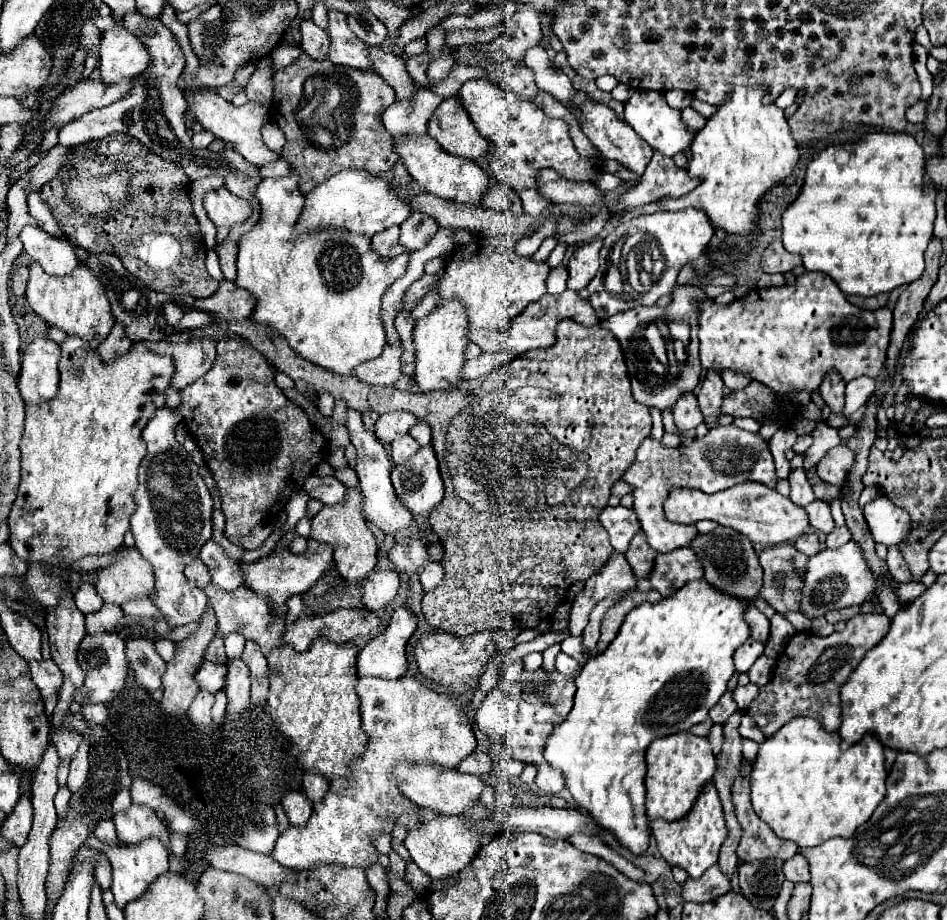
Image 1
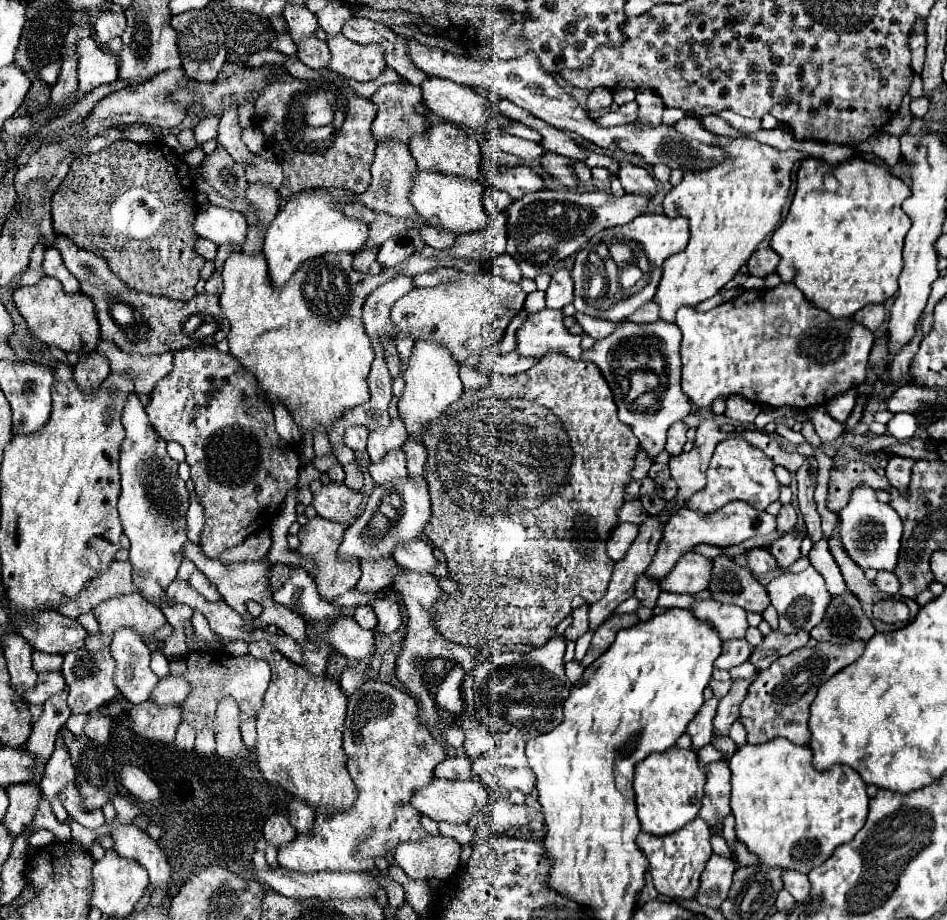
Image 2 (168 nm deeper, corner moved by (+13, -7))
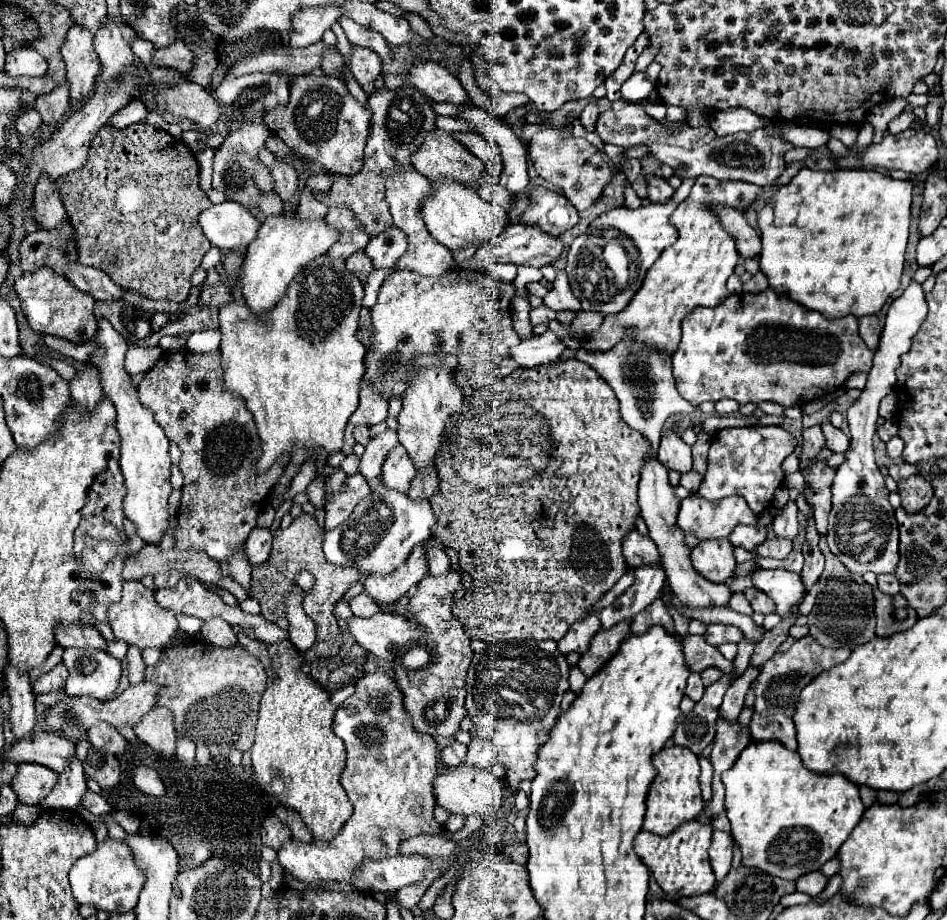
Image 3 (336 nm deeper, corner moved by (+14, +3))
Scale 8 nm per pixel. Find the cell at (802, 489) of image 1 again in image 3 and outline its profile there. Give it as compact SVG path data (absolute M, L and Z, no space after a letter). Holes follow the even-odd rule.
M790 501L784 507L782 515L778 515L774 519L772 527L774 527L776 537L780 537L780 539L790 539L792 541L798 535L798 507L796 507L794 501Z

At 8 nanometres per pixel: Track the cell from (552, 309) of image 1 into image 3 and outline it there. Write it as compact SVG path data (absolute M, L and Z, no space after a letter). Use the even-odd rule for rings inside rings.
M540 305L536 309L530 309L530 323L532 325L540 325L540 323L548 323L556 319L556 313L552 309L548 309L546 305Z

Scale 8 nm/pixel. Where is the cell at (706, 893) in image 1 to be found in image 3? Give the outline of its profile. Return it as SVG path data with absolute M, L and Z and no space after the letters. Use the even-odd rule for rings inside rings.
M714 831L712 833L712 847L710 847L710 863L716 873L716 879L720 881L722 877L728 875L730 863L732 863L732 835L726 831Z

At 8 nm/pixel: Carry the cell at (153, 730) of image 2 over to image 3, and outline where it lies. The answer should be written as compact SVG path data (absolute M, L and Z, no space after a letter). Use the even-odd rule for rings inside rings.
M150 709L142 721L134 727L134 733L142 743L152 747L164 757L172 757L176 751L176 731L170 711L166 709Z

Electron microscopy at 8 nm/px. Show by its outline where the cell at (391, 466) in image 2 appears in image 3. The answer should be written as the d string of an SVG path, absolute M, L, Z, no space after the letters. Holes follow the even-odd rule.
M402 445L394 447L394 451L390 451L390 455L382 465L384 485L396 491L408 491L414 477L416 477L416 471L414 471L414 465L410 463L410 457L406 455L406 449Z

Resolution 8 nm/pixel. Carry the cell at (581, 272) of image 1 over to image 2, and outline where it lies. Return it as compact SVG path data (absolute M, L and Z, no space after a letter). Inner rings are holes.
M559 269L551 275L545 301L549 309L563 309L567 303L573 301L573 277L569 269Z

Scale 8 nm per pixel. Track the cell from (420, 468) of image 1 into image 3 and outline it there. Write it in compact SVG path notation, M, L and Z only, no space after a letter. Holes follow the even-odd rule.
M380 487L378 491L372 491L370 499L362 499L362 503L358 503L348 521L344 521L332 531L324 531L322 549L326 561L332 565L356 567L364 575L390 575L408 559L416 543L432 537L434 523L436 515L432 513L428 501L412 501L406 493Z

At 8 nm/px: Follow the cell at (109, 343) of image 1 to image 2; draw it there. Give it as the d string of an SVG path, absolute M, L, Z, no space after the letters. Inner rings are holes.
M91 353L79 359L79 363L73 367L73 377L77 385L87 393L95 391L107 375L109 375L109 361L105 361L103 355L99 353Z

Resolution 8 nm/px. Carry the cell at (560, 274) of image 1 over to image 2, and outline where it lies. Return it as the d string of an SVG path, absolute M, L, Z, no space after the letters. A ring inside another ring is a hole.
M533 291L527 295L527 301L525 301L525 311L531 313L531 311L539 311L545 307L545 291Z

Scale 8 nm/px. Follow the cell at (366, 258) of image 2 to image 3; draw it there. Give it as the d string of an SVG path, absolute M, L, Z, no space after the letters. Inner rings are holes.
M358 251L350 259L346 259L346 269L350 273L354 273L362 283L366 283L366 277L372 271L372 263L370 263L370 259L366 259L366 255L362 251Z

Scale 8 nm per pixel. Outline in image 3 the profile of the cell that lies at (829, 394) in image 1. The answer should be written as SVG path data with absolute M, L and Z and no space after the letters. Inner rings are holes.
M828 419L822 423L822 431L824 431L824 435L826 435L826 447L828 447L832 453L844 453L844 451L848 449L848 437L846 437L840 429L832 427Z

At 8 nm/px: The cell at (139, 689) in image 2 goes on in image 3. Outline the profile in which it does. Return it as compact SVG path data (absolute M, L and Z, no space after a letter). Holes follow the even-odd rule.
M130 647L128 649L128 663L130 663L130 673L128 673L128 679L130 683L140 683L144 679L144 661L142 661L142 655L136 647Z

